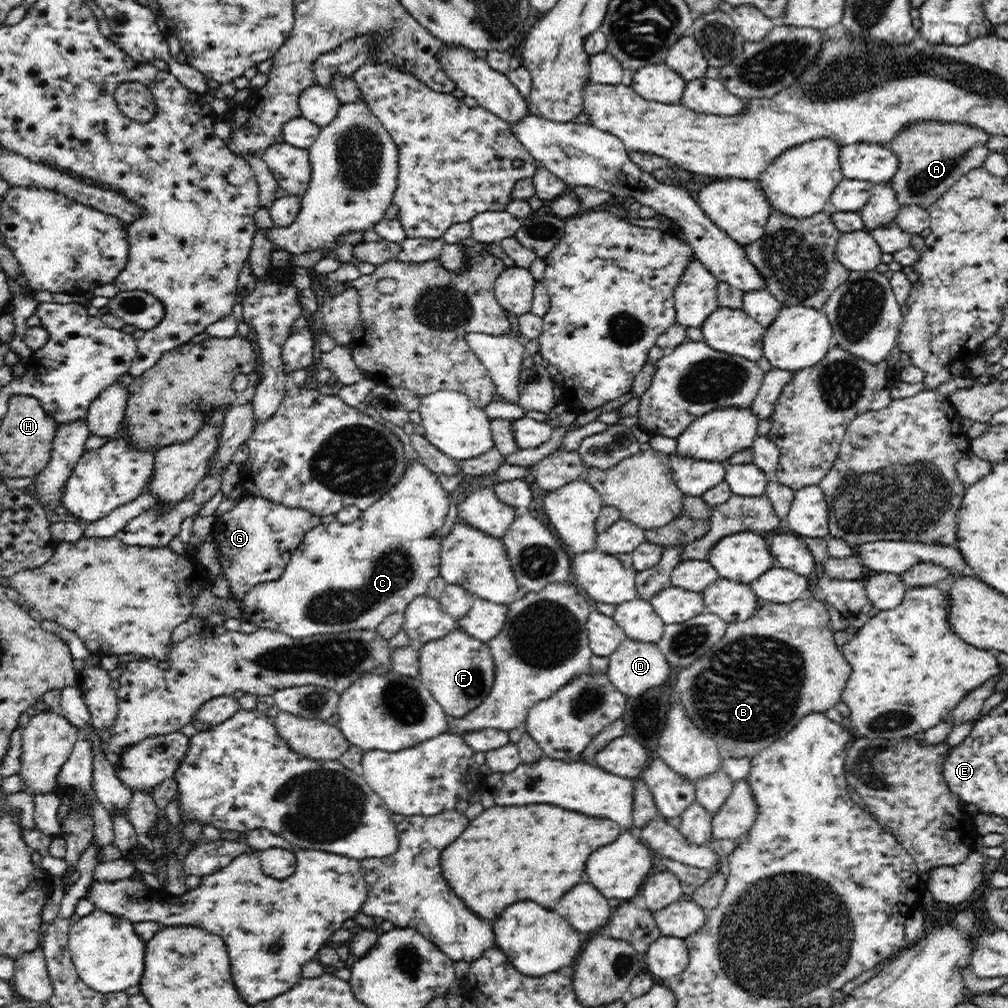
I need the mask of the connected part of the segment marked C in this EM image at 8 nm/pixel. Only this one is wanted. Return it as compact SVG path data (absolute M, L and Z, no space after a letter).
M408 463L407 471L403 474L400 482L397 482L396 486L382 499L377 500L371 507L363 511L356 522L345 525L338 521L328 525L320 524L304 535L297 551L290 557L284 574L278 580L256 585L247 595L244 595L244 598L239 602L242 608L241 618L244 621L256 622L259 628L281 632L295 639L303 639L314 635L335 635L348 631L374 631L388 615L395 612L403 613L412 600L426 595L428 582L439 576L442 542L440 529L444 526L448 506L450 506L450 494L442 487L438 477L423 463Z

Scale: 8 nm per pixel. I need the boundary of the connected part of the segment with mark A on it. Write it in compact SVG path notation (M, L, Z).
M916 120L904 126L888 143L899 158L898 171L891 181L898 203L901 206L930 207L957 184L960 178L983 167L986 157L992 153L987 145L991 136L977 126L961 122Z

